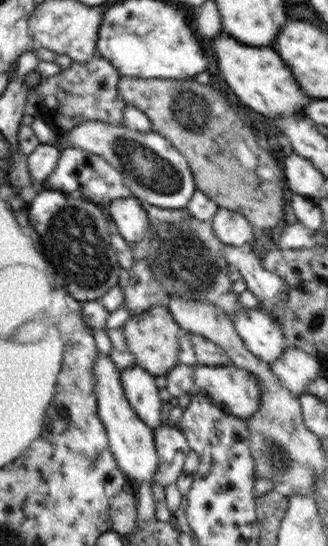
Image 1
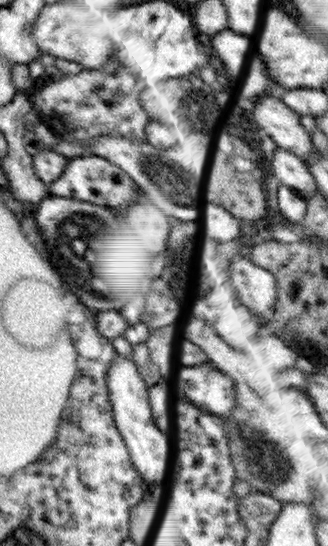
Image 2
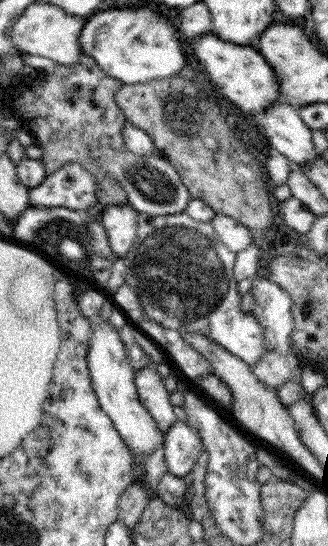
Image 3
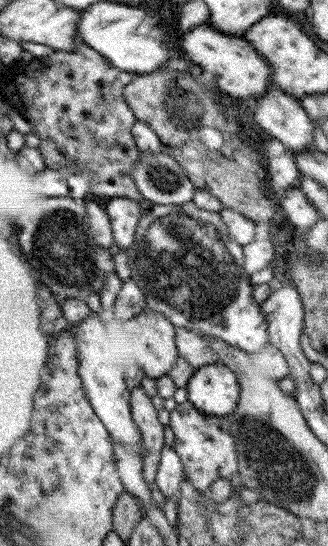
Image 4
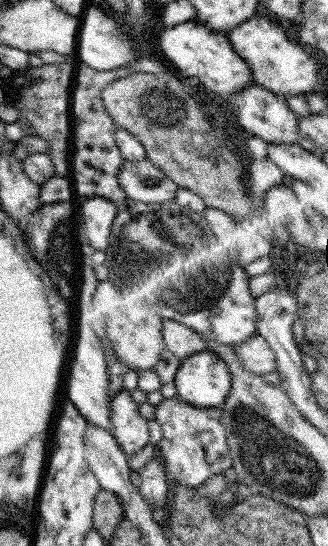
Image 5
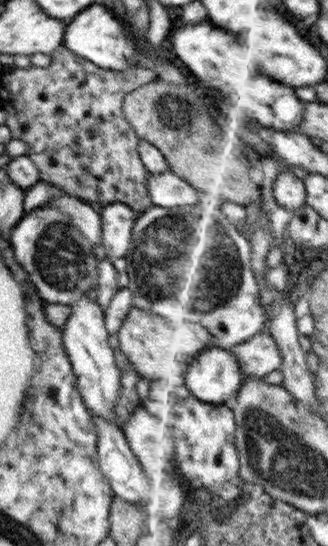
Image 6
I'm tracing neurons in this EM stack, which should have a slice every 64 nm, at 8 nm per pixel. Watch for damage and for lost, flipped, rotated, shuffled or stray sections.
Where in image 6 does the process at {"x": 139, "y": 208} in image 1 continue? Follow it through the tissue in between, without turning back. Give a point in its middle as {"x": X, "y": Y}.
{"x": 118, "y": 220}

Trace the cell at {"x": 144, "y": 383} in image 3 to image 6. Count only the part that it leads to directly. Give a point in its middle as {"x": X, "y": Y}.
{"x": 147, "y": 440}

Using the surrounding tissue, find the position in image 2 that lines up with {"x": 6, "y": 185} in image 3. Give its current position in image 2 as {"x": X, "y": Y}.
{"x": 20, "y": 177}

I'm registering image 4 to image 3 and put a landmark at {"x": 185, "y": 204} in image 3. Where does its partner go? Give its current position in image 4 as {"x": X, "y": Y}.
{"x": 190, "y": 196}

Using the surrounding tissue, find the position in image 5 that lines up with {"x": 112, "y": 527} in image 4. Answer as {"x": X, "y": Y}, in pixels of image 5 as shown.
{"x": 92, "y": 523}

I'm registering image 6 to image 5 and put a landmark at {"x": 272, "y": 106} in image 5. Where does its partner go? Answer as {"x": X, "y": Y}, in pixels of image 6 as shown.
{"x": 286, "y": 100}

